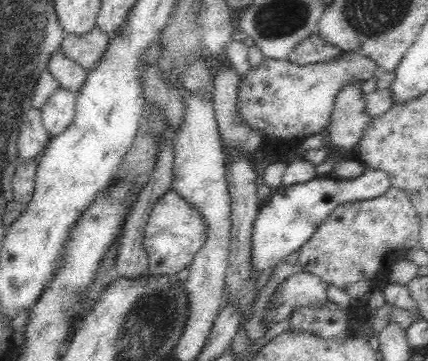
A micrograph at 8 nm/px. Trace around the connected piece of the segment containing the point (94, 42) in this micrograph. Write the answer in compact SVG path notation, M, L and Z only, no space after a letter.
M96 27L84 36L64 35L61 47L66 57L80 63L88 71L102 57L102 53L109 45L108 37L109 34L105 34L100 28Z

